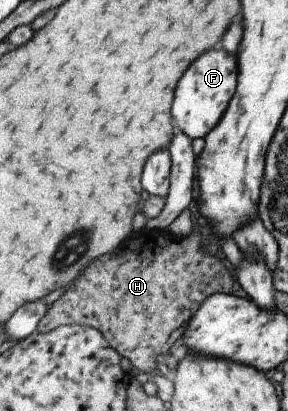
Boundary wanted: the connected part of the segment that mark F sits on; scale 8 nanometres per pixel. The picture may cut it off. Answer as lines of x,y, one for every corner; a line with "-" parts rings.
213,47
213,51
203,51
197,59
193,59
191,67
185,69
173,93
171,115
179,131
191,140
205,137
219,123
233,97
235,87
235,57
227,55
219,47

